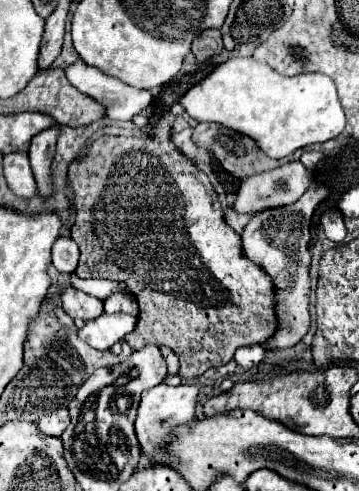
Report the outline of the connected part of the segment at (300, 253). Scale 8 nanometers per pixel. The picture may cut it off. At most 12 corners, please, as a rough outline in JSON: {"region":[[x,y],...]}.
{"region":[[327,188],[255,214],[245,256],[275,286],[277,330],[295,346],[309,330],[309,224]]}

